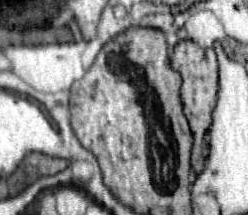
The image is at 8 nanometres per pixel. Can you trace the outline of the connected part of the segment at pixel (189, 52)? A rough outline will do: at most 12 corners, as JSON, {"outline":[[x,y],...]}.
{"outline":[[180,41],[170,57],[200,153],[218,91],[214,49]]}

